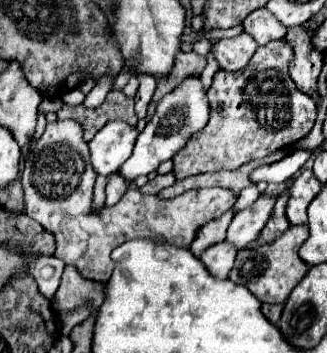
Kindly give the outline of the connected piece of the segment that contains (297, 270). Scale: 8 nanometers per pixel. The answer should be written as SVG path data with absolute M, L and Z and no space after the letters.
M290 225L274 243L238 251L236 263L234 263L228 279L250 289L262 303L284 303L288 299L290 291L298 285L298 281L310 269L308 263L302 261L298 255L298 249L306 241L306 237L308 237L306 225Z

